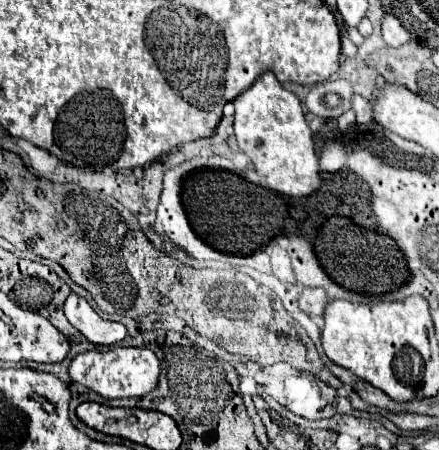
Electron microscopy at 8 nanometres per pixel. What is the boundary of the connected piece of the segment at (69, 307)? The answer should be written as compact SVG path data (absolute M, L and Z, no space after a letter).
M71 293L67 297L65 317L69 319L69 323L75 329L79 329L95 345L111 345L111 343L123 341L127 337L127 329L123 323L101 319L93 311L93 307L77 293Z

